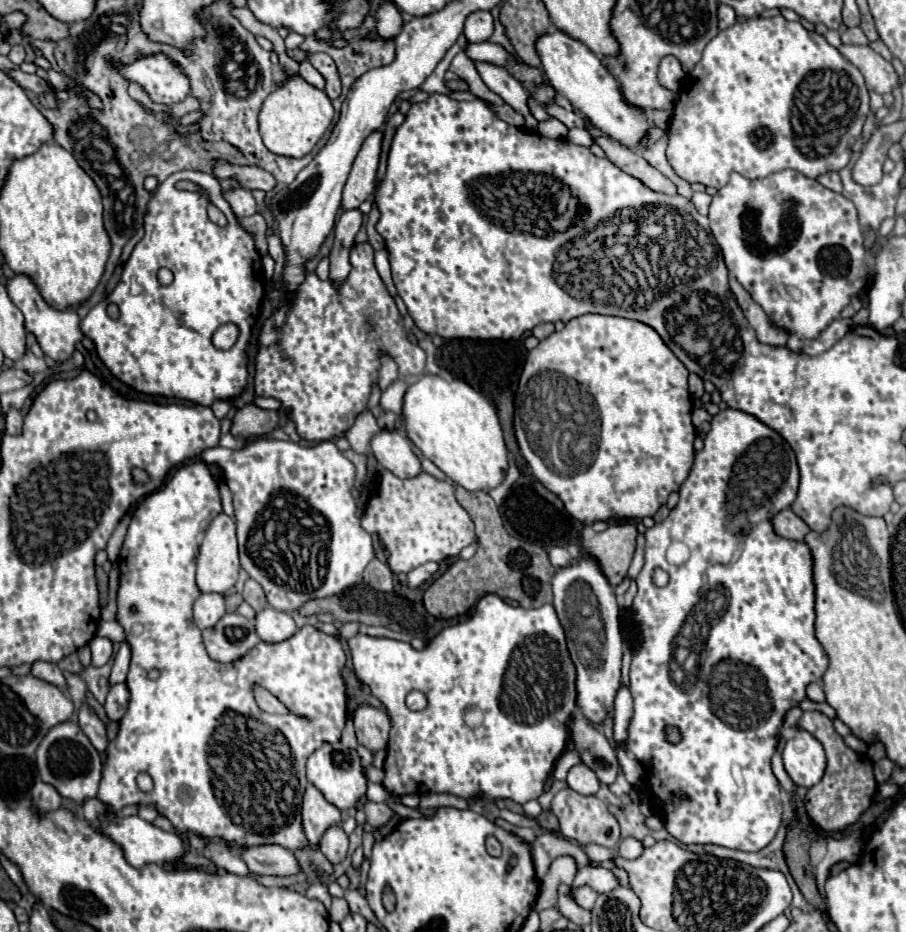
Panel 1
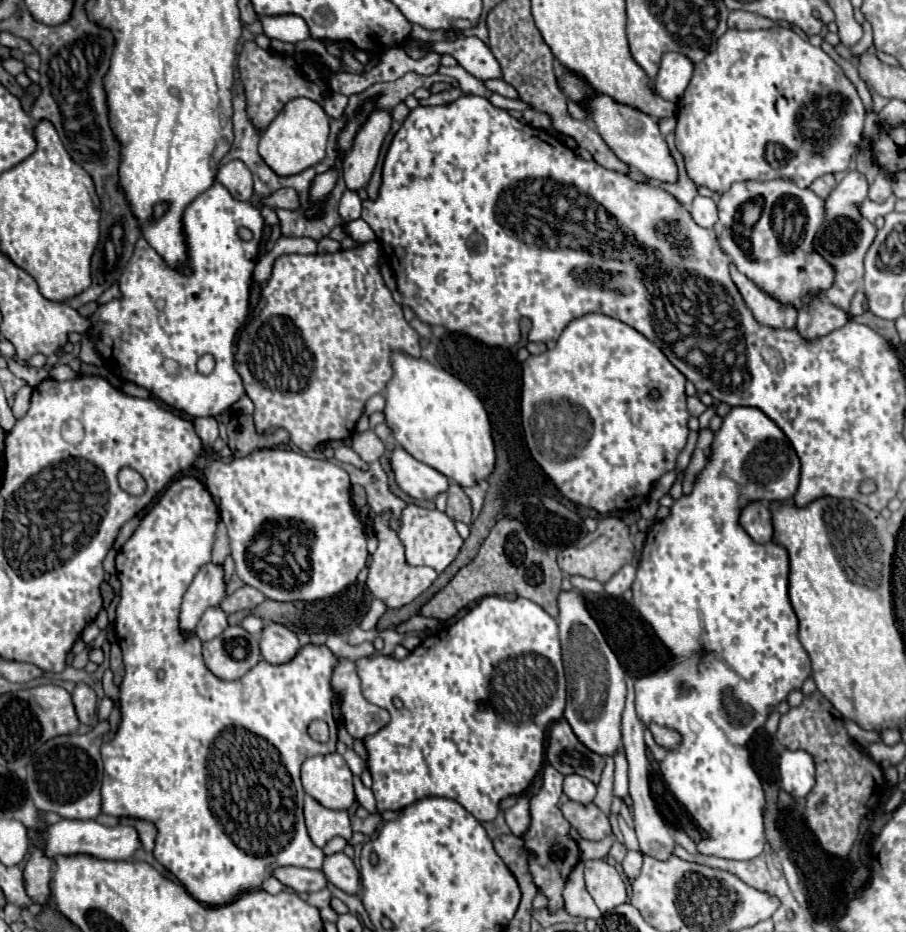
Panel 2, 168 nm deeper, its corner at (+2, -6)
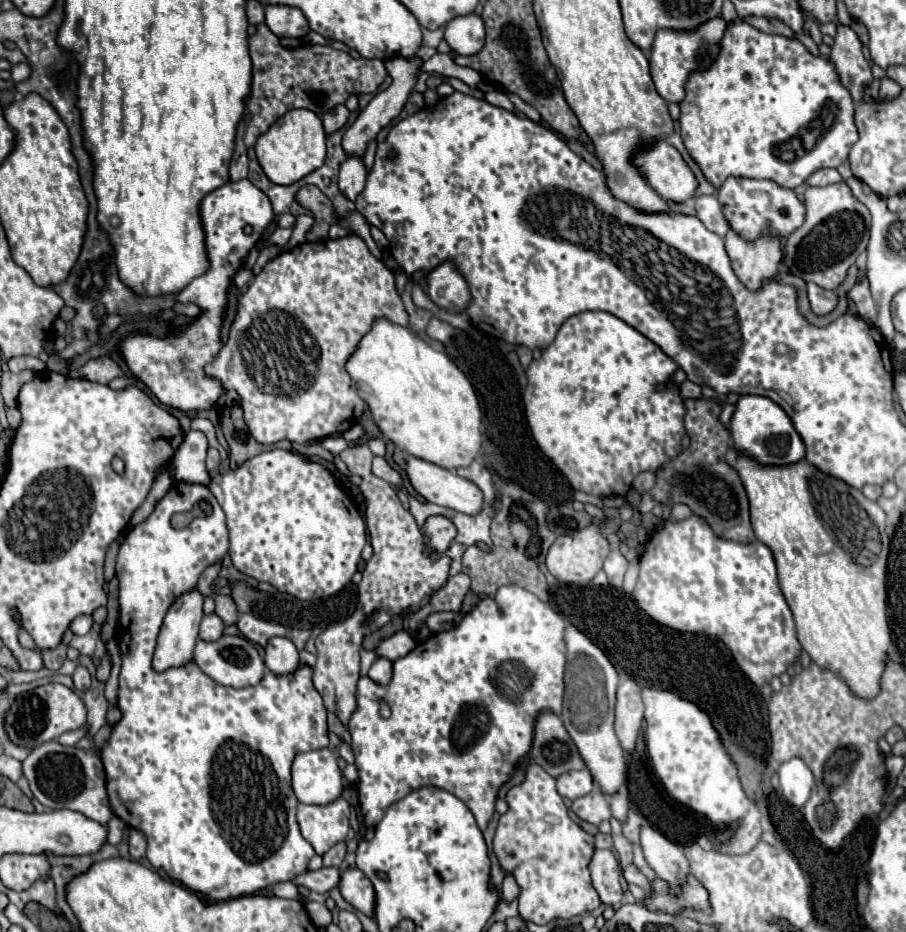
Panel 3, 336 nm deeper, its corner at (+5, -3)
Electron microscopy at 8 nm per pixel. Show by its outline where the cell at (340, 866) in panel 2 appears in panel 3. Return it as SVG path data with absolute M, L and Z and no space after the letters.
M359 868L341 870L339 890L341 890L341 896L349 904L353 904L359 912L373 916L373 906L375 906L373 884L369 882L369 878L365 878L365 874Z

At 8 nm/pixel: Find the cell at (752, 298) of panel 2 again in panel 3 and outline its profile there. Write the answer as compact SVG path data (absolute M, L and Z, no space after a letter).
M729 232L725 236L725 248L735 276L739 276L747 290L759 292L765 282L773 282L777 278L781 266L781 242L777 236L749 244L735 232Z

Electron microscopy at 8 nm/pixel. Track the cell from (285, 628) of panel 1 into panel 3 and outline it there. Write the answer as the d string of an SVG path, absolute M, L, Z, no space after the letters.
M275 636L265 646L265 666L273 674L289 674L295 672L299 664L299 652L289 638Z

